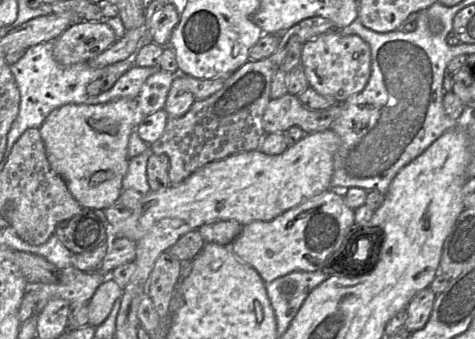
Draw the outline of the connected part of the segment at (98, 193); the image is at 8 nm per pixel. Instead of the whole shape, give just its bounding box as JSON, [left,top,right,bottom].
[39,98,142,209]

